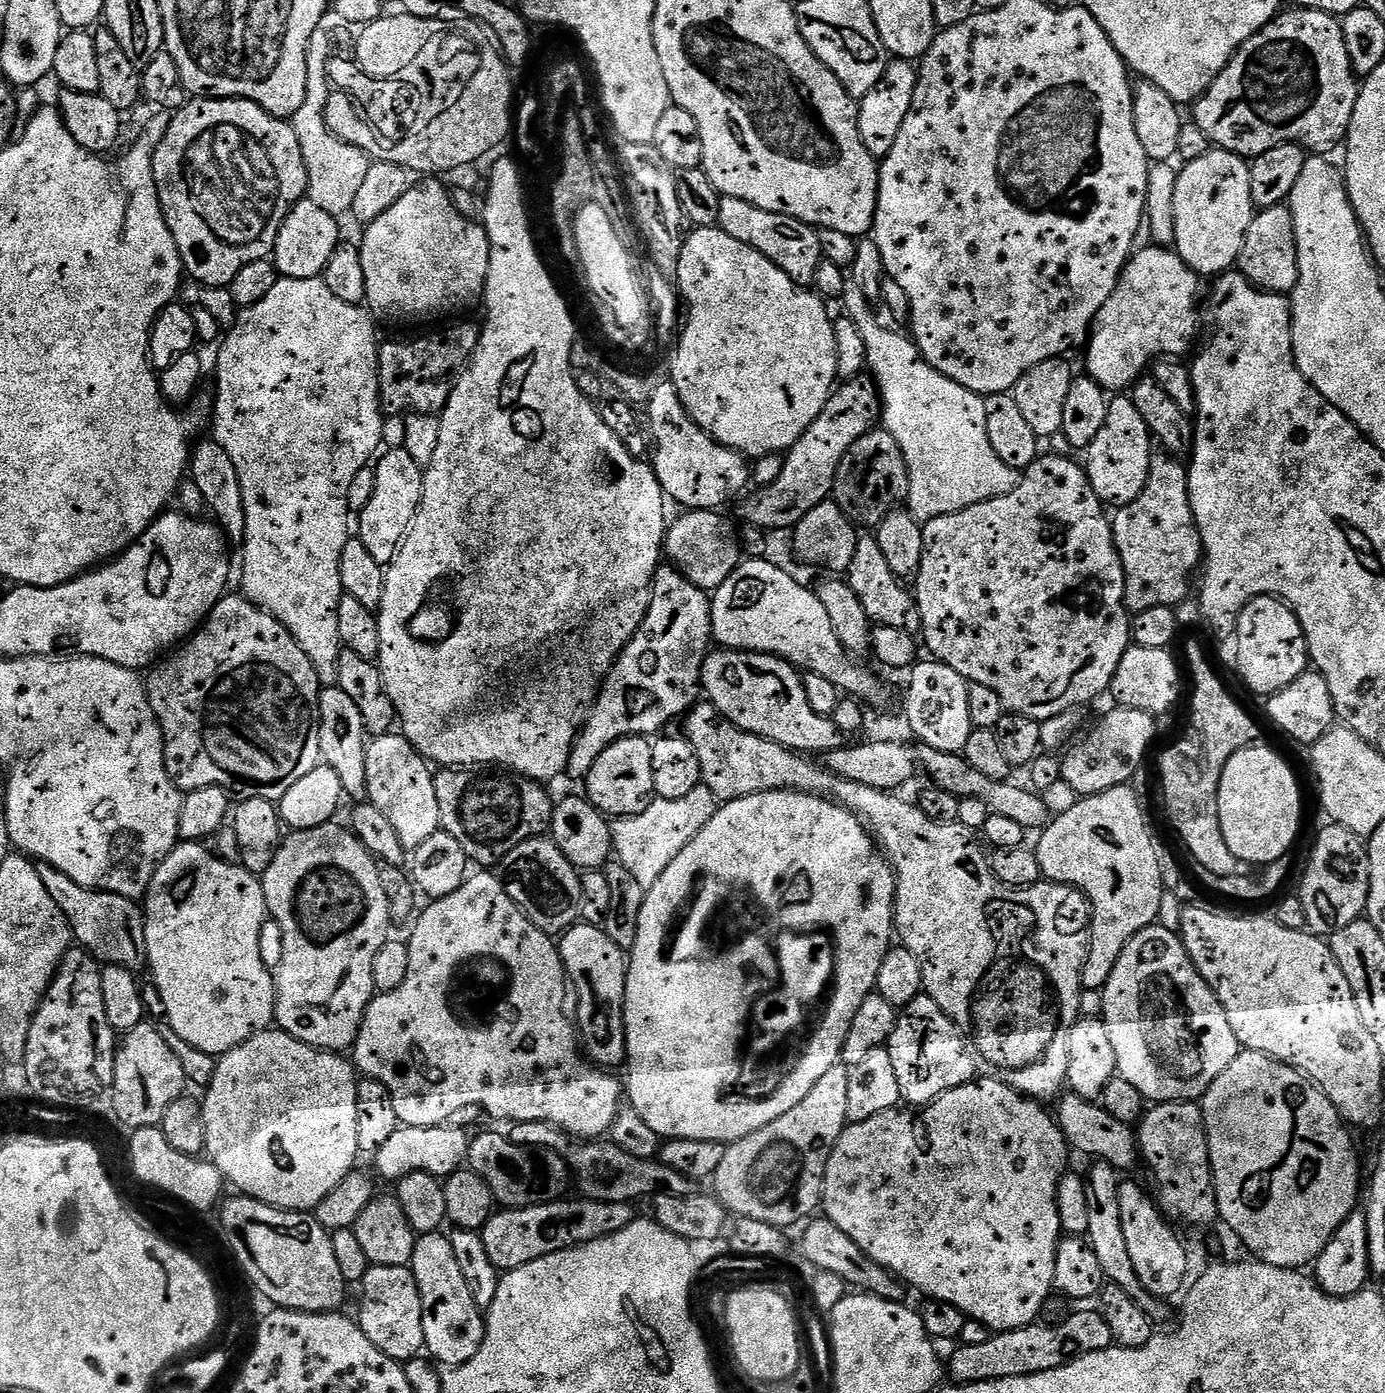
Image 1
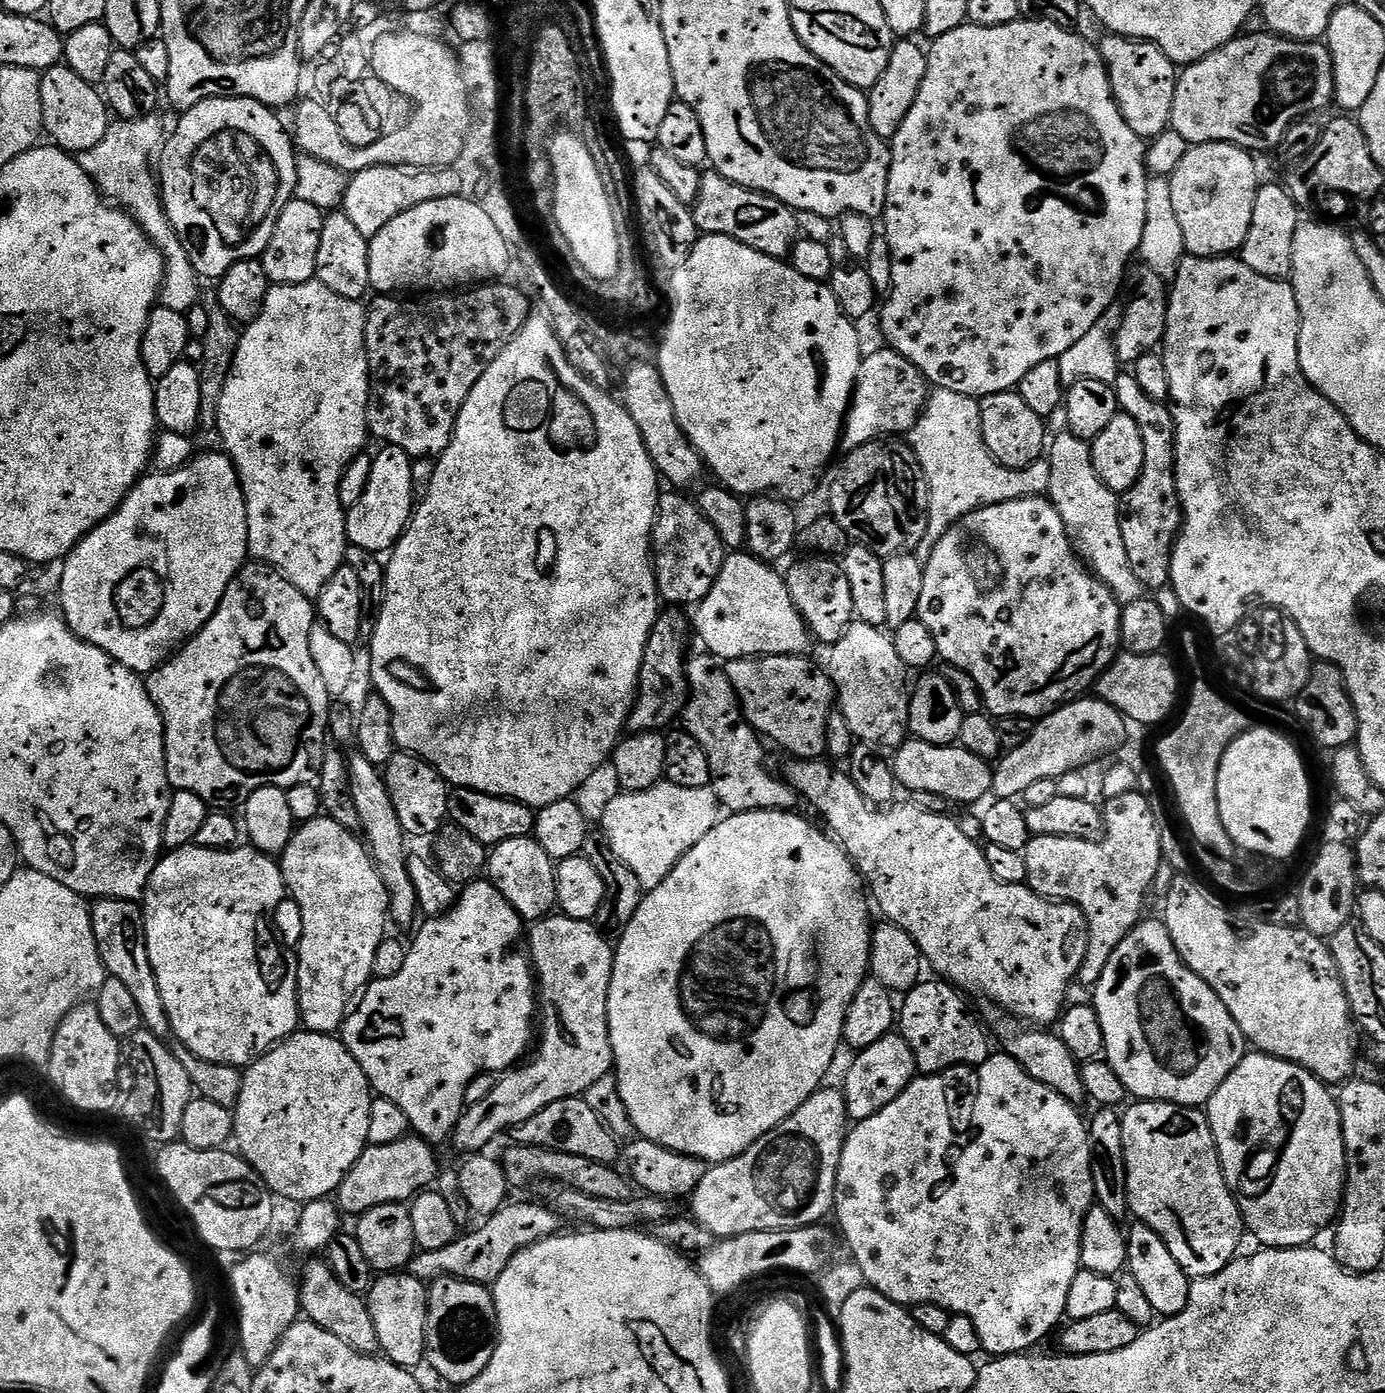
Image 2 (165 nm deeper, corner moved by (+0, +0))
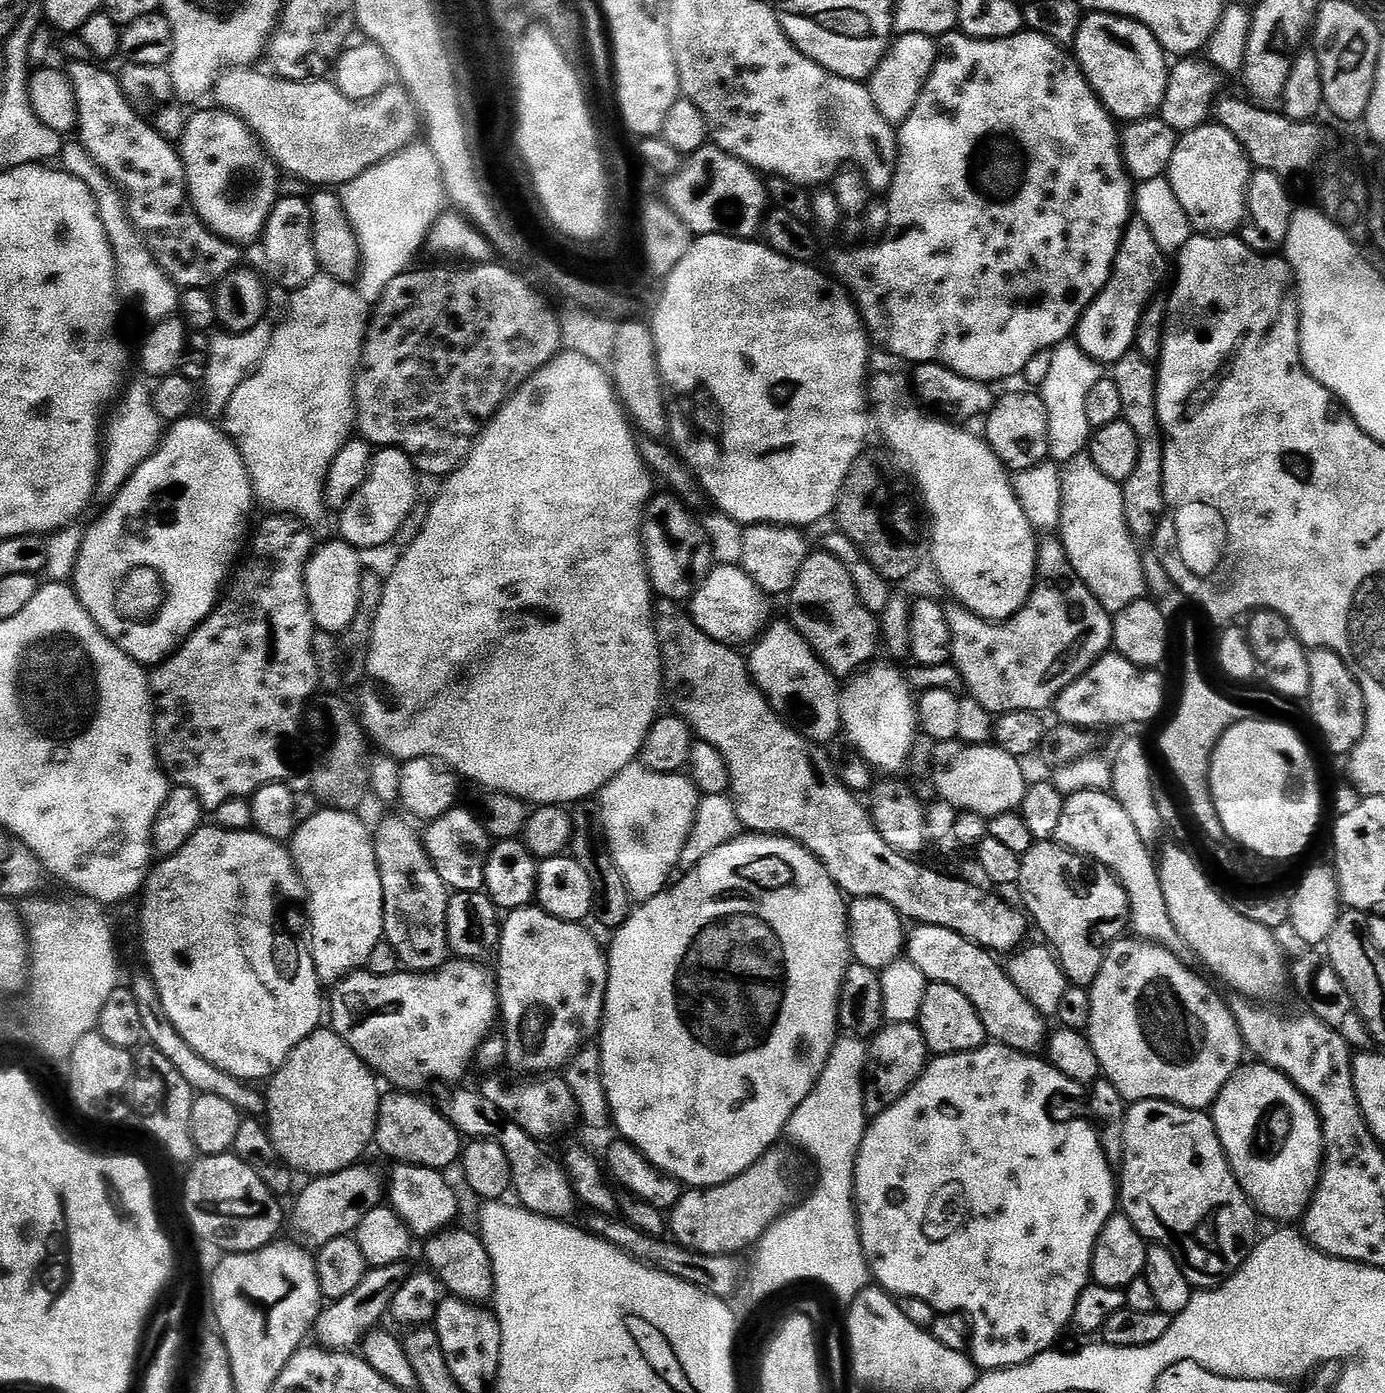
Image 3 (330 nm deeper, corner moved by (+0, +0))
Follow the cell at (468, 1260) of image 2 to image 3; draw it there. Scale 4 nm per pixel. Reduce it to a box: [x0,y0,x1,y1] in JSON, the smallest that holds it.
[314,1262,410,1350]

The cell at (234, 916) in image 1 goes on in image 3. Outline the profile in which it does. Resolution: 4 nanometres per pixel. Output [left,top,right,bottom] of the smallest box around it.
[140,826,326,1082]

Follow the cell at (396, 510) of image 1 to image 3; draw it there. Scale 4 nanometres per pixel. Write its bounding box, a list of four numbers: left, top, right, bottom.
[339,448,418,550]

